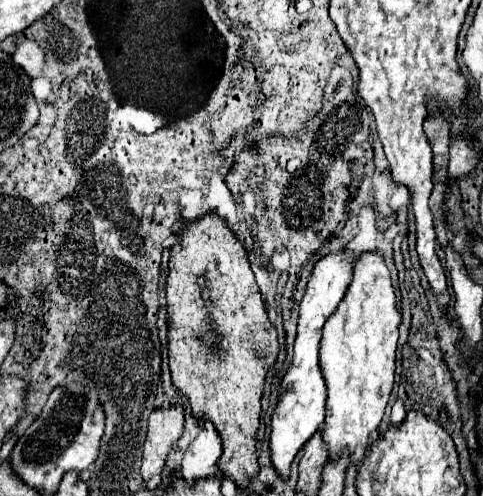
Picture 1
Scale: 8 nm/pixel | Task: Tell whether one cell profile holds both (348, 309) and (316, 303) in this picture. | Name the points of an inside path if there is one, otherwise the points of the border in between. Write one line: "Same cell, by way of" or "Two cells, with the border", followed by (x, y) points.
Two cells, with the border (326, 386), (324, 372), (320, 367), (322, 329), (328, 317), (335, 313), (352, 282), (357, 256)

